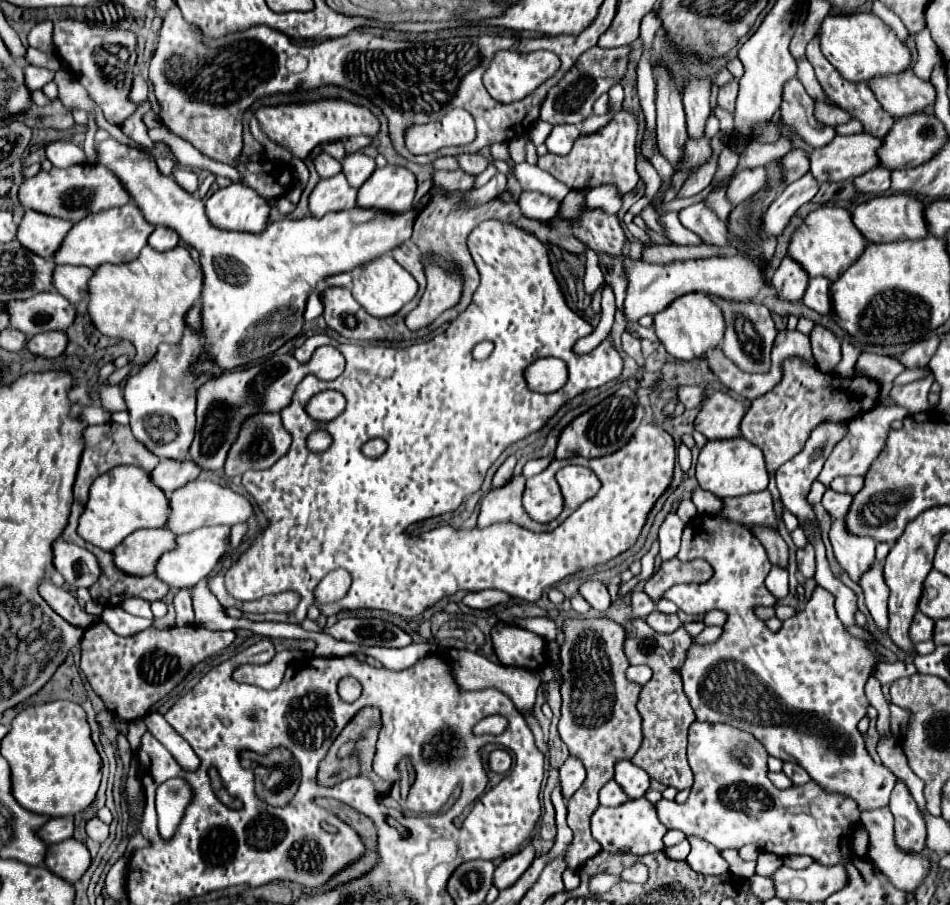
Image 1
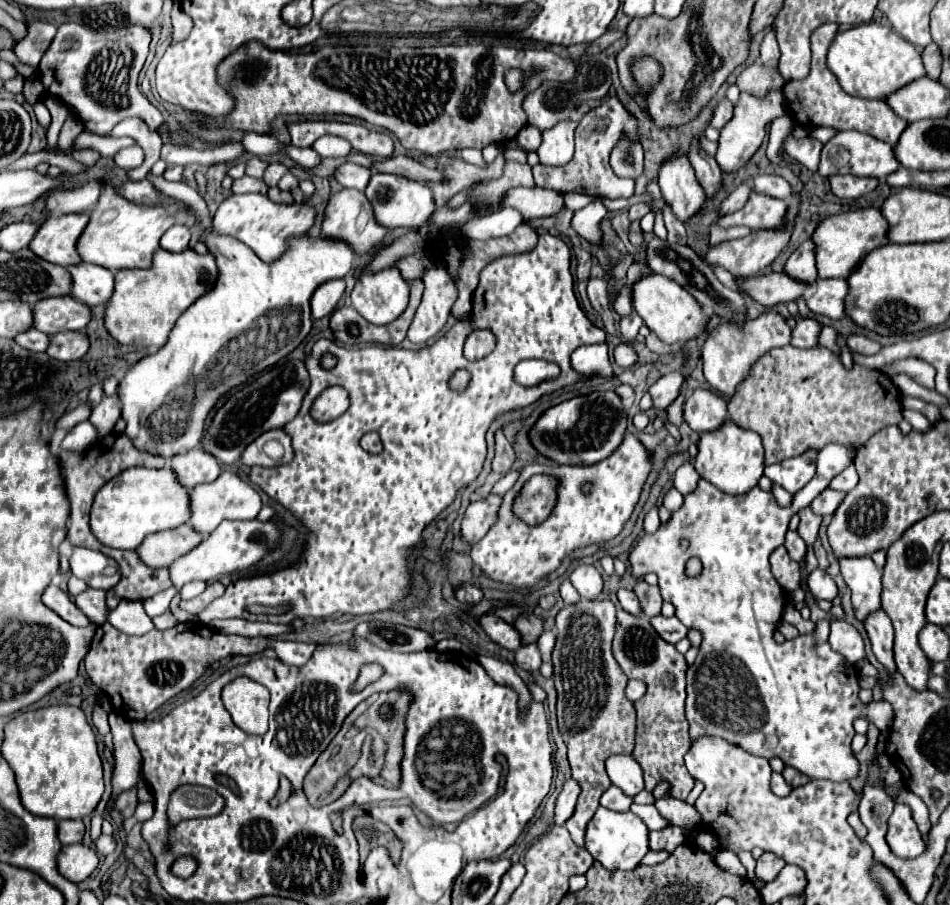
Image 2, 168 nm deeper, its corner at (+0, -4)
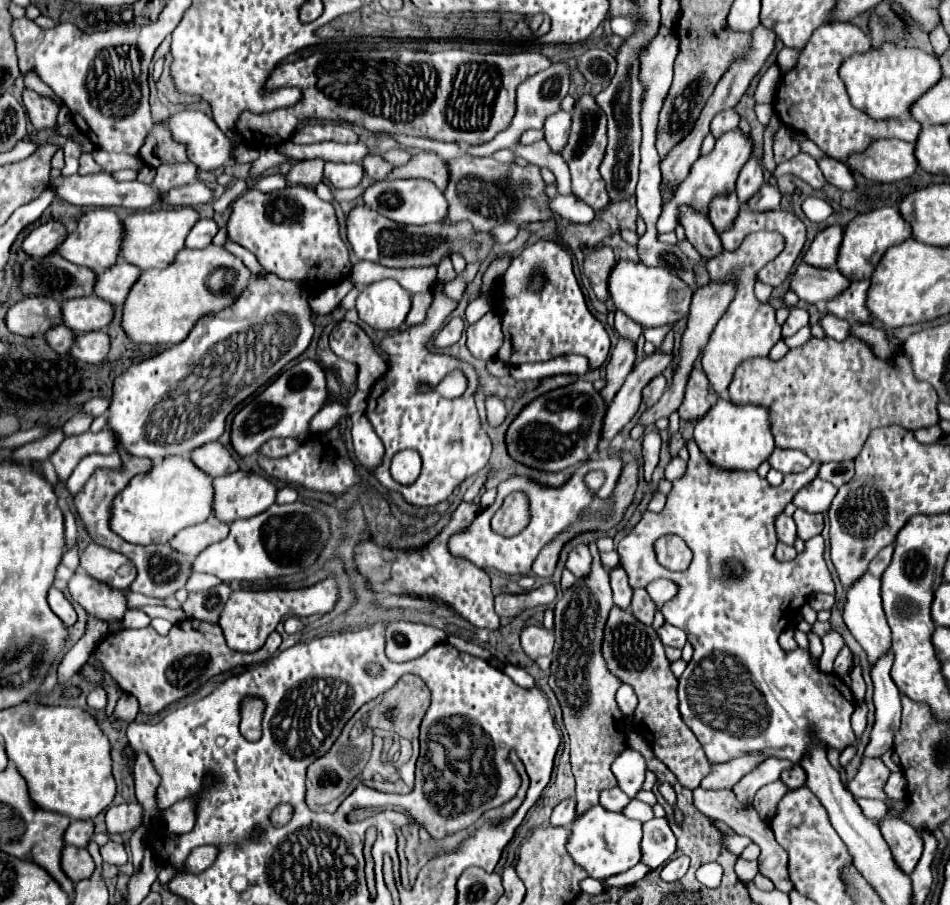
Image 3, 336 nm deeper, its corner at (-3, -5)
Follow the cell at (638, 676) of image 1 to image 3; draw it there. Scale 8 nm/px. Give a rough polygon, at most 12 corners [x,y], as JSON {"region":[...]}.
{"region":[[623,684],[617,702],[623,714],[631,716],[637,704],[633,688]]}

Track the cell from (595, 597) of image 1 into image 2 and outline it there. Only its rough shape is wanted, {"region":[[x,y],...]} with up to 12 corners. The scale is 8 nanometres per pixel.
{"region":[[578,565],[572,585],[586,599],[602,591],[602,577],[594,565]]}

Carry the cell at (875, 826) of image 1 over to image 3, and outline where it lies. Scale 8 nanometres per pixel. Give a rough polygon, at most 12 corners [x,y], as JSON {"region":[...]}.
{"region":[[857,798],[863,814],[879,824],[887,814],[881,800]]}

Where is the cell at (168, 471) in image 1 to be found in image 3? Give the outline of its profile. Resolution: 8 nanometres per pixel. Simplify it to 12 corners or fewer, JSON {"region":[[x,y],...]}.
{"region":[[207,442],[191,460],[211,478],[239,470],[233,452]]}

